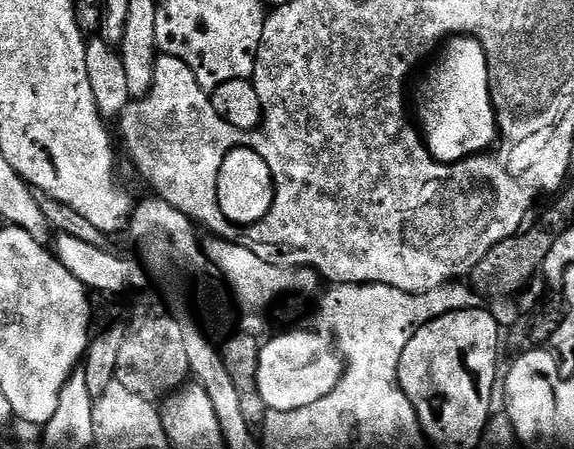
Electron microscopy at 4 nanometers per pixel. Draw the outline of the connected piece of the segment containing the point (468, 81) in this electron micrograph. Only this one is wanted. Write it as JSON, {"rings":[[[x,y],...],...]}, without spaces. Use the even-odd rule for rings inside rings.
{"rings":[[[464,35],[448,38],[432,61],[433,66],[426,71],[425,78],[417,85],[416,120],[429,154],[442,163],[452,163],[492,150],[499,134],[497,116],[489,94],[489,64],[481,51],[481,44],[475,38]]]}

